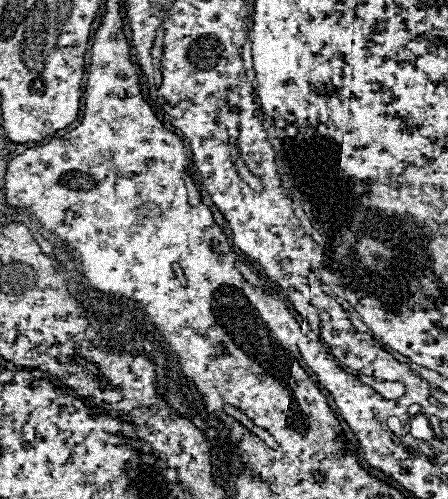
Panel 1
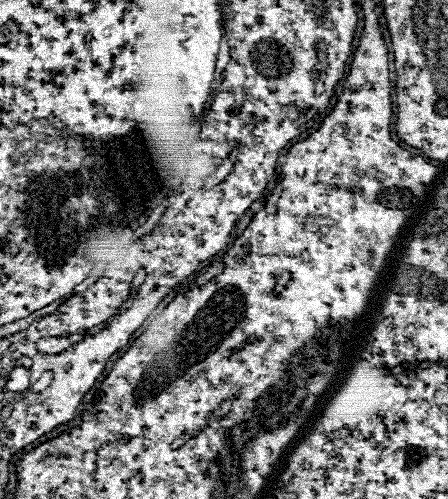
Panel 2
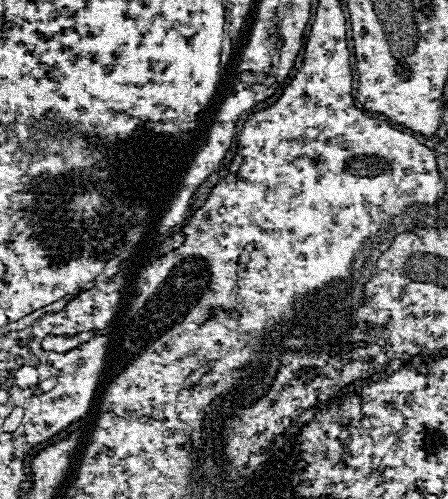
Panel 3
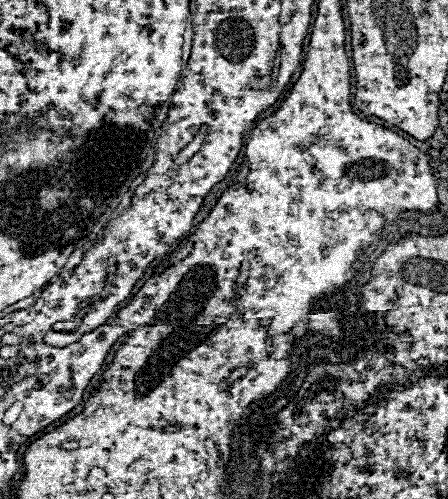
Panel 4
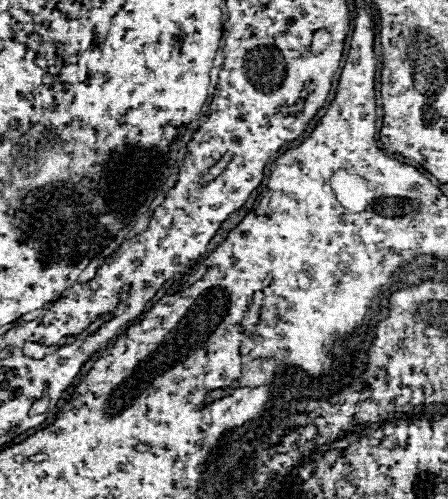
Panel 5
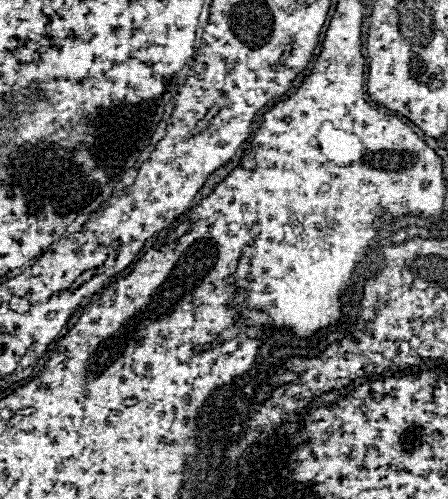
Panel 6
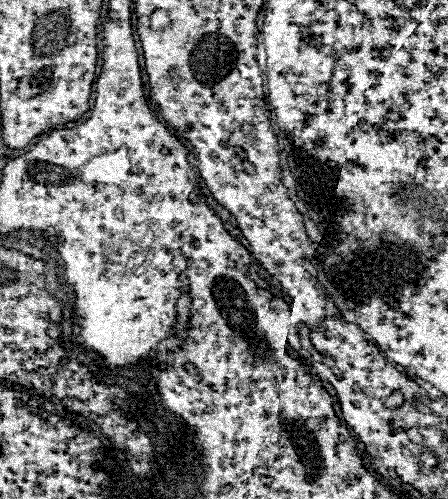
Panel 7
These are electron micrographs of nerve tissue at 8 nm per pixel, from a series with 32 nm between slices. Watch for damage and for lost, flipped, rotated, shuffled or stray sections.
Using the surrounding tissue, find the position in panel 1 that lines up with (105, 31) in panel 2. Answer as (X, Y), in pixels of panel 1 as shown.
(357, 74)

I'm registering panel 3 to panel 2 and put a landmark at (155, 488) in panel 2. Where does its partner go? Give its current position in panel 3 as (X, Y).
(126, 462)

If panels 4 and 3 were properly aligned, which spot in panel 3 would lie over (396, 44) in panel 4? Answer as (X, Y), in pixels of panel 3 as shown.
(398, 38)

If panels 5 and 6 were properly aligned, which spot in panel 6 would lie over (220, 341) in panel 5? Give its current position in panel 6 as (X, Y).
(207, 295)

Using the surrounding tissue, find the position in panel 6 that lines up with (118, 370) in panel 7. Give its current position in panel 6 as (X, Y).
(301, 344)

